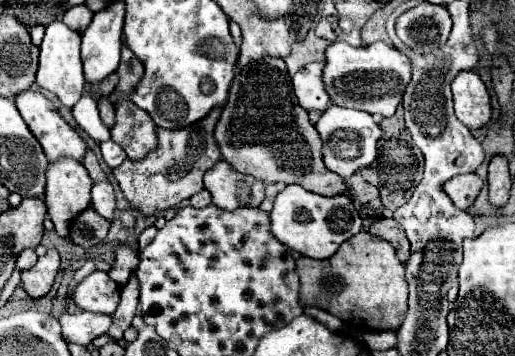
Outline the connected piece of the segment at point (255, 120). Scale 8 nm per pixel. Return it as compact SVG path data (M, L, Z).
M265 56L247 64L235 76L213 136L219 144L221 158L237 172L251 174L261 182L301 184L323 196L351 194L345 180L325 168L319 132L309 122L307 112L297 104L291 76L281 58Z

